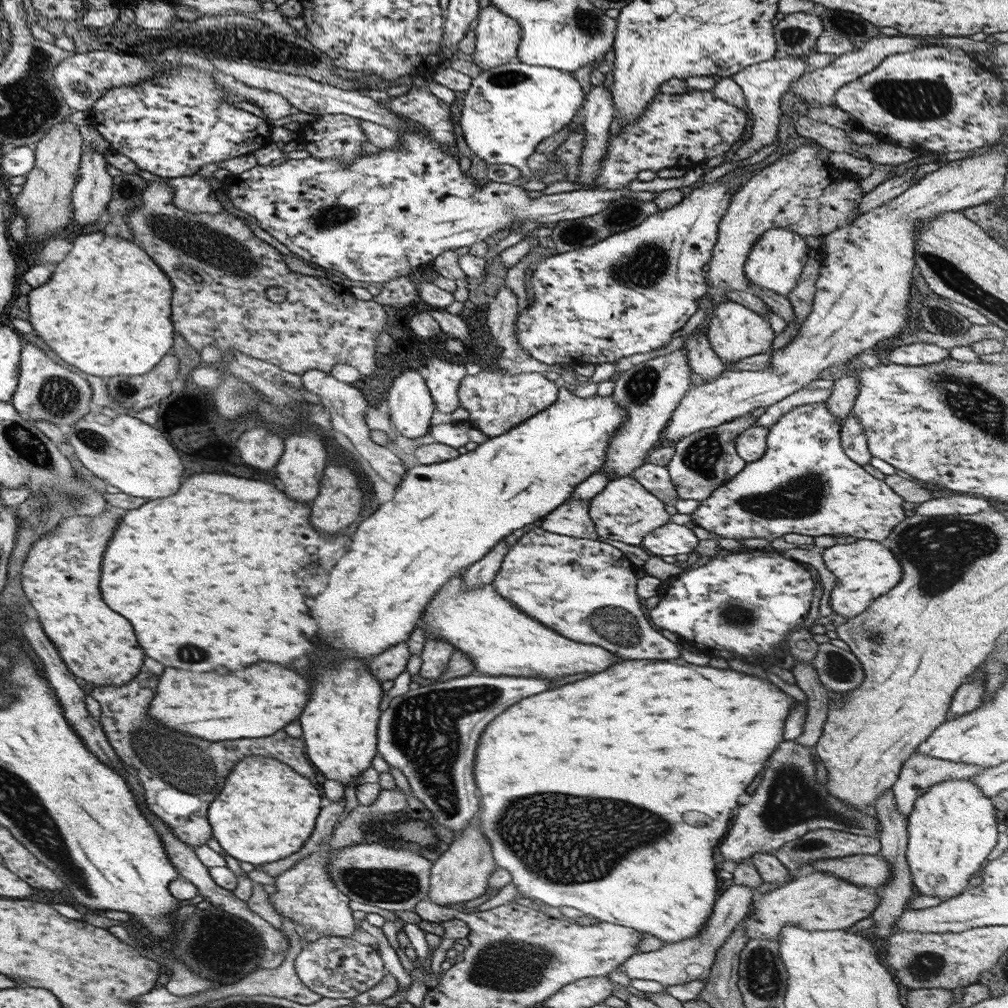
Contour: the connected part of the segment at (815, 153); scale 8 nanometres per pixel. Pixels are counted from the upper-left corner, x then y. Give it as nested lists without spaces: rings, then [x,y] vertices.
[[[815,140],[813,142],[814,146],[811,147],[806,144],[799,144],[795,150],[777,158],[771,166],[761,168],[759,172],[755,172],[752,178],[749,178],[749,182],[745,182],[736,195],[732,195],[730,198],[729,204],[720,218],[715,246],[704,275],[709,280],[709,289],[706,290],[707,296],[709,296],[709,307],[705,318],[694,330],[699,330],[701,334],[707,334],[707,320],[711,318],[715,306],[728,300],[725,292],[729,292],[729,290],[747,291],[747,280],[744,275],[745,258],[747,258],[751,246],[759,240],[759,236],[763,232],[767,232],[771,228],[785,228],[785,230],[795,232],[801,237],[813,235],[822,238],[837,228],[849,225],[853,219],[857,218],[855,216],[855,205],[863,197],[859,183],[851,180],[849,175],[842,170],[829,164],[827,148],[821,146]]]

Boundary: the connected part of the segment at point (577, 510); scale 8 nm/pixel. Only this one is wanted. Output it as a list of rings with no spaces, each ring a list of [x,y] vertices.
[[[569,498],[544,516],[544,519],[539,522],[540,528],[553,534],[599,541],[599,536],[594,531],[593,522],[587,512],[589,502],[589,500],[583,502],[583,500]]]

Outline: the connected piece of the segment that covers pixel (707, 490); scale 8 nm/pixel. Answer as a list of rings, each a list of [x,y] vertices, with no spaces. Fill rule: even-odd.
[[[743,414],[734,420],[712,428],[703,428],[677,440],[671,460],[666,465],[669,480],[681,500],[705,500],[718,486],[733,478],[744,466],[744,461],[735,451],[735,438],[756,424],[753,414]]]

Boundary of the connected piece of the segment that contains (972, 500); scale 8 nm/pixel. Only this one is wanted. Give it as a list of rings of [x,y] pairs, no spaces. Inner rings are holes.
[[[963,493],[946,494],[939,498],[925,500],[913,510],[915,516],[949,516],[949,514],[973,514],[988,508],[989,503],[983,497]]]

